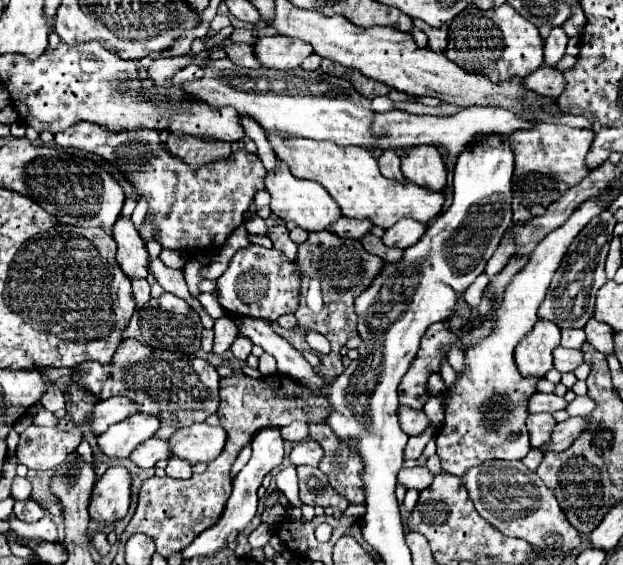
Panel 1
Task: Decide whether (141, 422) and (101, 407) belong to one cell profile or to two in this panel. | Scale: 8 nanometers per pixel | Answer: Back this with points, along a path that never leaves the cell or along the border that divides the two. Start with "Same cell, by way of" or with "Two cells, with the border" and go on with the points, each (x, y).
Two cells, with the border (98, 436), (105, 433), (112, 425), (120, 423), (124, 419), (132, 418), (132, 415), (139, 412)

